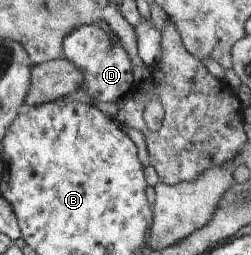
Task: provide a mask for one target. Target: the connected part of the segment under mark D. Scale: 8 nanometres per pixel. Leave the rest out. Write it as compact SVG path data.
M97 23L75 27L62 42L62 55L83 73L84 83L81 87L97 104L121 103L121 100L137 87L134 77L135 61L131 59L116 34L103 30Z

